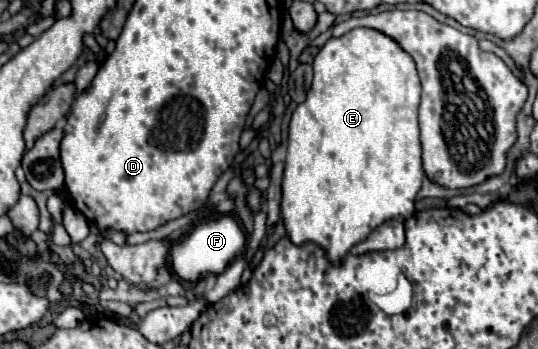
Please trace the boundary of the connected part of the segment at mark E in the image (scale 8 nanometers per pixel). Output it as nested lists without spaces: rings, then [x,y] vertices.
[[[353,28],[351,32],[329,38],[319,54],[313,60],[313,82],[307,92],[307,98],[303,104],[299,104],[291,116],[289,122],[289,146],[287,146],[287,158],[285,158],[285,174],[283,174],[283,198],[281,198],[281,214],[287,228],[289,238],[295,244],[303,242],[315,242],[321,248],[325,248],[331,262],[339,262],[353,244],[359,244],[369,236],[373,228],[383,224],[385,220],[407,220],[415,210],[415,194],[421,188],[421,182],[425,178],[425,170],[421,164],[421,142],[419,142],[419,124],[417,124],[417,110],[419,110],[419,96],[421,96],[421,84],[417,76],[417,68],[413,58],[387,34],[373,30],[373,28]]]

